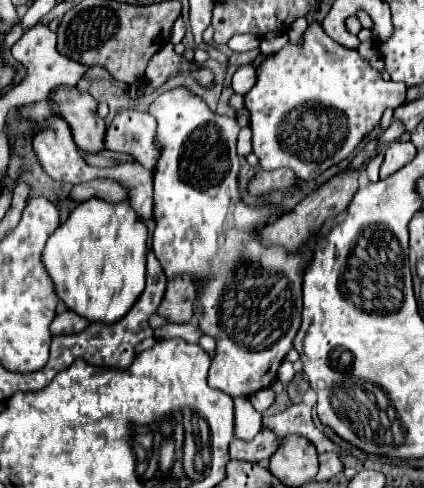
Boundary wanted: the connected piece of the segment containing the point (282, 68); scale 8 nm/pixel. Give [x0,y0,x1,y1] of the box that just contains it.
[245,20,405,182]

